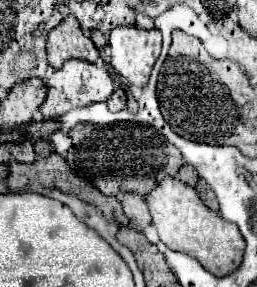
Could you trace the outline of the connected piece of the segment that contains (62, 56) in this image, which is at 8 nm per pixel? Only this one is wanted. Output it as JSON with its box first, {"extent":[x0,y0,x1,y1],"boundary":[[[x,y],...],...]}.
{"extent":[48,16,98,70],"boundary":[[[68,16],[48,36],[48,62],[58,70],[66,60],[72,58],[94,64],[98,60],[98,50],[94,42],[82,32],[78,20],[74,16]]]}

